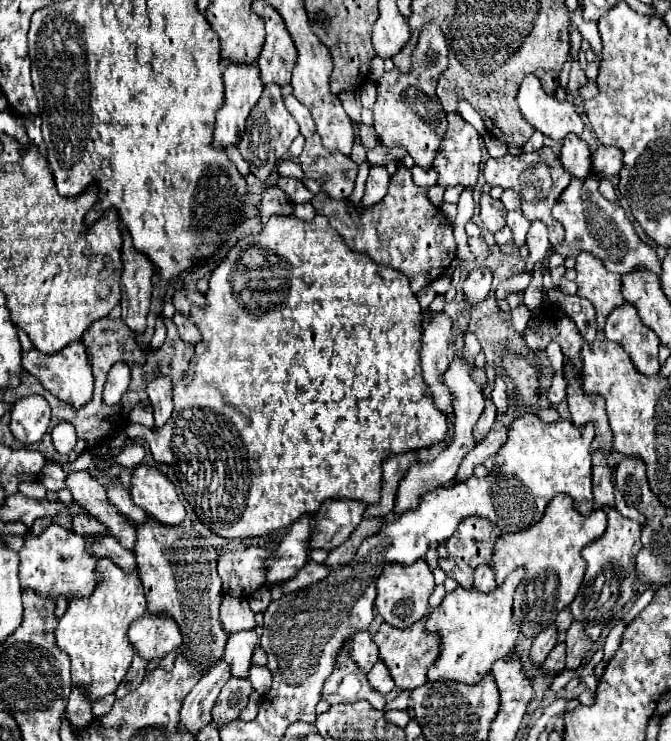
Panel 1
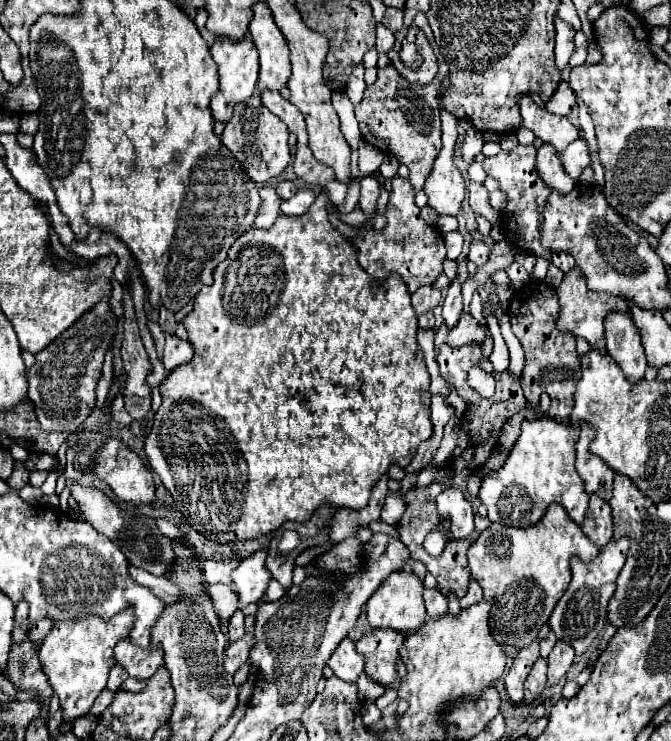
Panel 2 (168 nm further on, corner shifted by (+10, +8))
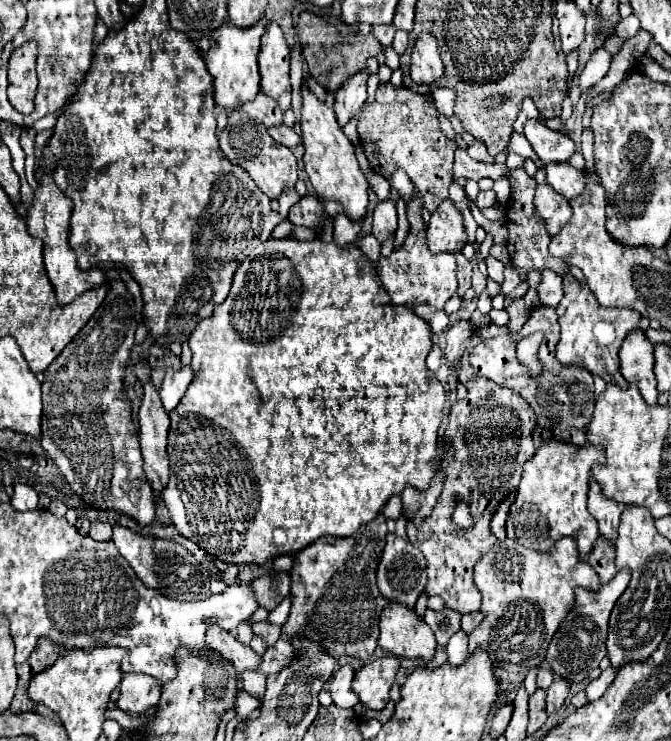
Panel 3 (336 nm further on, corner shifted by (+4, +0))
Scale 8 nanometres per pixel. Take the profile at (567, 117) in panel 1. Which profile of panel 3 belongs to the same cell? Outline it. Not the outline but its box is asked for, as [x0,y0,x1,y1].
[524,120,574,164]

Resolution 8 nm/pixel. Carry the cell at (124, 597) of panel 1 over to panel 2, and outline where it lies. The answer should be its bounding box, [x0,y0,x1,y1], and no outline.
[40,608,134,720]

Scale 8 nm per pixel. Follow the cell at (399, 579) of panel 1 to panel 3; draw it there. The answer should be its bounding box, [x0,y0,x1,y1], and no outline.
[380,602,436,662]

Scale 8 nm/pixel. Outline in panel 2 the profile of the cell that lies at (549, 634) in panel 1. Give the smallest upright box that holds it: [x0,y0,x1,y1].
[506,638,540,702]

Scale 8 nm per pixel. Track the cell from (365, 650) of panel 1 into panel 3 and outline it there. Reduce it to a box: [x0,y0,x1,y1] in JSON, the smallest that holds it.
[328,666,358,708]

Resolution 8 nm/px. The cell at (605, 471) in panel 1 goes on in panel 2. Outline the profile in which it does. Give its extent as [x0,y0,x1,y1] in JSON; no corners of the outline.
[582,494,612,548]

